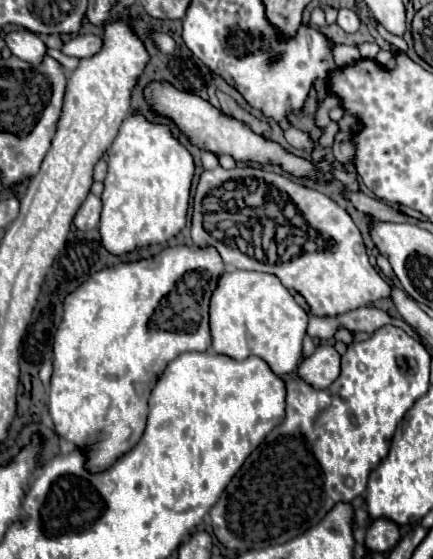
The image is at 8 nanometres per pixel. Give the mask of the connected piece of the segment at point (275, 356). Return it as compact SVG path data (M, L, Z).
M226 270L224 274L220 274L218 286L214 288L214 294L210 298L210 334L212 334L212 350L216 354L226 354L234 360L260 356L270 364L274 374L286 376L294 372L294 368L298 368L300 364L306 324L308 324L308 314L296 304L296 300L282 286L278 276L254 270Z

